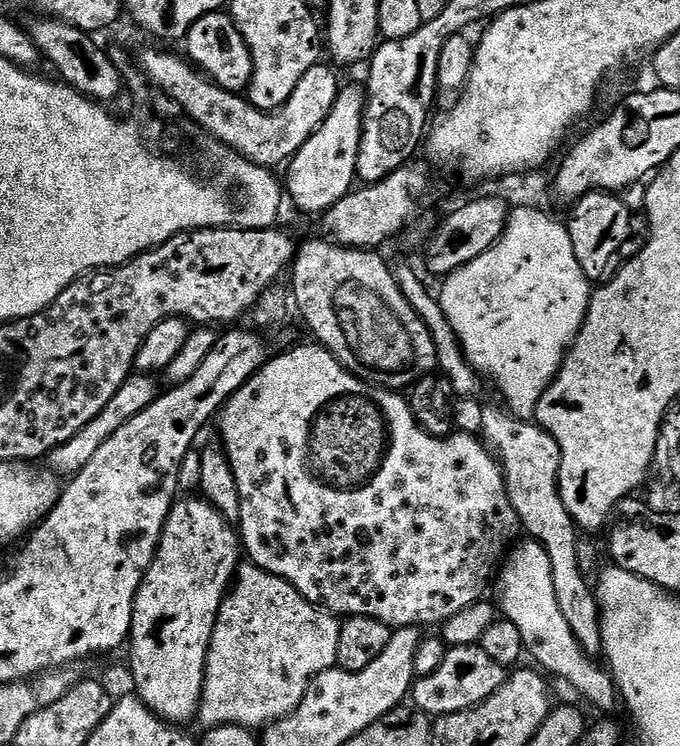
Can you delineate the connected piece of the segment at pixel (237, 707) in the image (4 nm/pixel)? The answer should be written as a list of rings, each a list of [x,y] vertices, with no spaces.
[[[251,562],[241,563],[224,597],[210,638],[204,671],[204,701],[198,713],[201,729],[237,724],[240,728],[260,730],[275,720],[286,718],[302,702],[314,677],[327,668],[337,667],[340,626],[341,621],[333,613],[311,604],[290,586],[290,582]]]

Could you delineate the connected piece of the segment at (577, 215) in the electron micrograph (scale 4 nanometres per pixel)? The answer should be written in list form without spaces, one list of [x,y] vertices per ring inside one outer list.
[[[603,190],[587,192],[581,200],[571,205],[572,217],[566,220],[570,242],[574,242],[574,258],[578,258],[578,266],[582,266],[586,278],[593,282],[607,281],[617,271],[622,260],[620,251],[623,250],[624,243],[632,236],[632,212],[619,200],[620,198],[619,195]]]

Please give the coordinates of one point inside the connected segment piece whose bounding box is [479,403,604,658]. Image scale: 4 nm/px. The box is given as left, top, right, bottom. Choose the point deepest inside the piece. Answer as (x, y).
(530, 457)

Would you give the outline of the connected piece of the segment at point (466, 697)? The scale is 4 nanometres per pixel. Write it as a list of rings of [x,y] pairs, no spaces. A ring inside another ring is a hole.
[[[457,644],[449,647],[446,658],[442,658],[442,666],[434,670],[434,674],[419,677],[413,683],[410,700],[421,712],[433,718],[464,712],[482,703],[490,694],[494,694],[504,685],[506,670],[486,650],[475,644]]]

